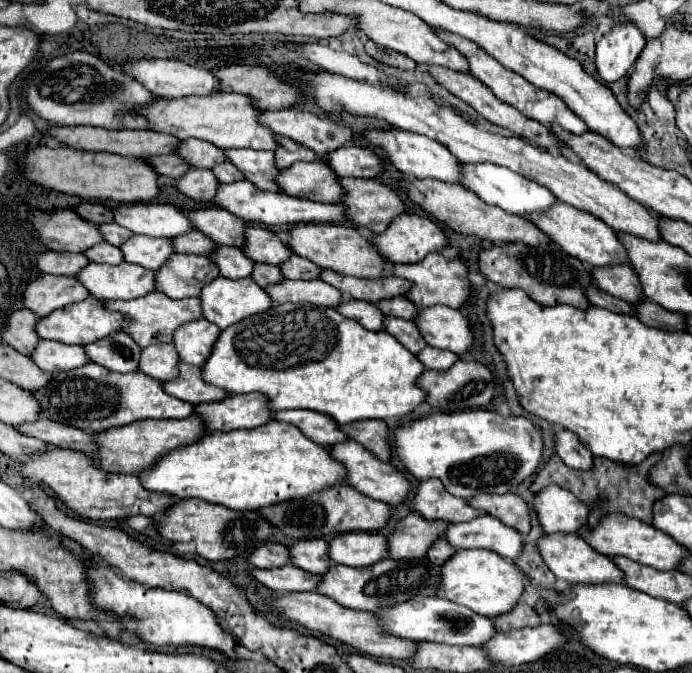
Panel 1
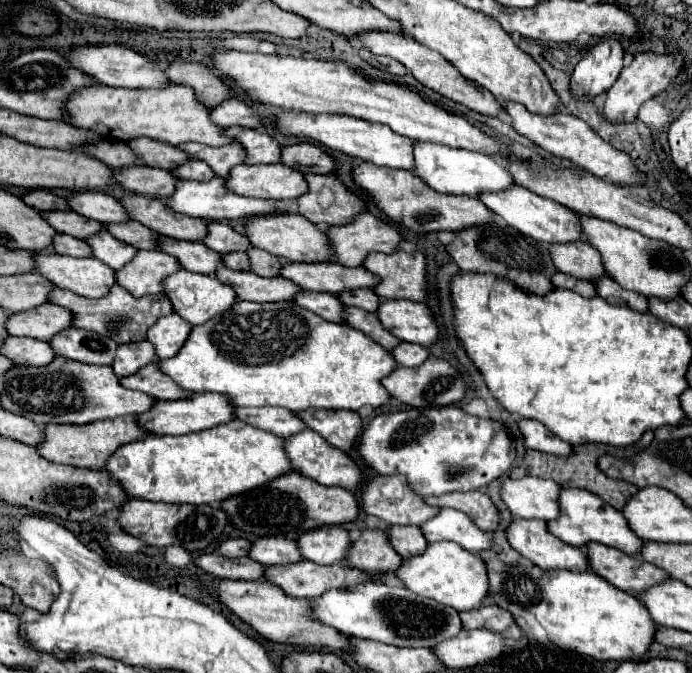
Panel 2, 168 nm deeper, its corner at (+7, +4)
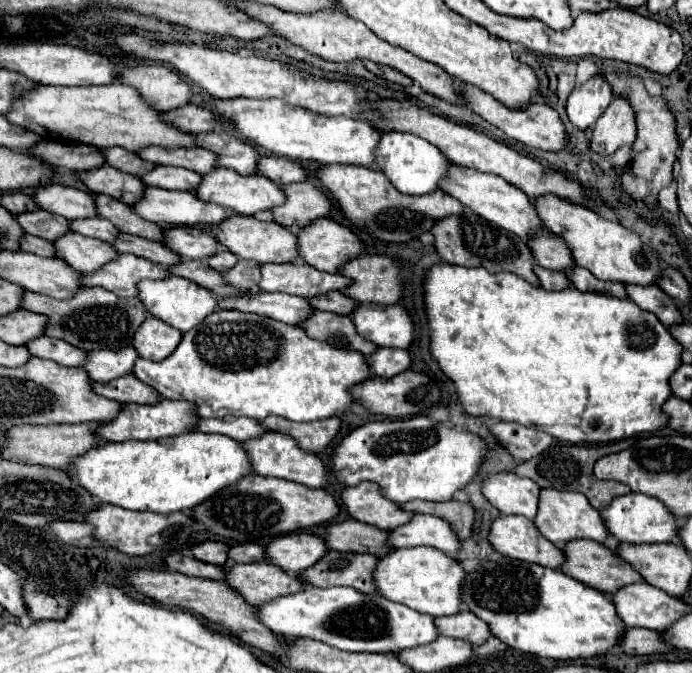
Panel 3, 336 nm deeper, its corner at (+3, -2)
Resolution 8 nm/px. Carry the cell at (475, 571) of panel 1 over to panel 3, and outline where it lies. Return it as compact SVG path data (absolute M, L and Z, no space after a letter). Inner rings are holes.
M418 546L394 550L390 556L380 558L374 580L380 594L388 600L406 604L430 616L452 616L462 608L462 582L466 580L466 572L456 558L440 552L438 548Z

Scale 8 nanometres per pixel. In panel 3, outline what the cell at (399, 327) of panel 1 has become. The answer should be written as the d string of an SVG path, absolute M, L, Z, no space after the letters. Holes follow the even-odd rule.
M316 310L312 320L306 320L306 324L300 324L308 336L314 336L316 340L326 340L330 344L338 344L340 348L360 350L364 356L372 356L378 346L370 340L364 340L352 322L350 316L334 314L334 312L320 312Z

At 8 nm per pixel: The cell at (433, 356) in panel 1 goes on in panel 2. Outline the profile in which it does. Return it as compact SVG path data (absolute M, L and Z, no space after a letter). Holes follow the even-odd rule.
M400 342L394 350L390 350L390 354L394 356L398 366L418 366L428 358L428 350L418 346L418 344L410 344L410 342Z

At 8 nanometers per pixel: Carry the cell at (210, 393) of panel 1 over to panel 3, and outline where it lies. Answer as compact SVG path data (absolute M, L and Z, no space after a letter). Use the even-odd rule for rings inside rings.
M134 374L122 376L108 384L94 382L94 392L126 404L158 404L162 400L158 392L154 392L154 388L150 388L148 384L142 384Z

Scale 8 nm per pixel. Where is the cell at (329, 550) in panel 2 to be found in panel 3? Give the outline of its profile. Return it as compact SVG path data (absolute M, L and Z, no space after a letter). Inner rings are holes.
M294 532L290 536L280 536L266 546L268 558L272 564L286 568L286 572L302 574L314 562L322 560L328 552L328 544L324 538L308 532Z

